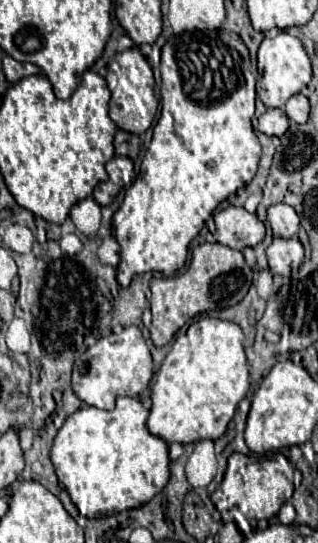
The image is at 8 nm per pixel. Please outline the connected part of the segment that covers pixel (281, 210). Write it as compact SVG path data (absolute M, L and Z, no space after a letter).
M285 203L271 205L267 209L267 221L269 221L275 237L289 239L289 237L297 235L297 231L299 231L299 217L297 217L297 213L295 213L293 207L289 207Z

